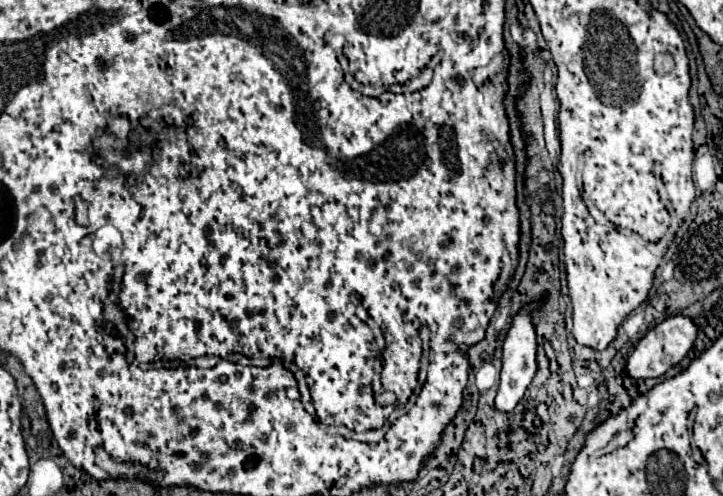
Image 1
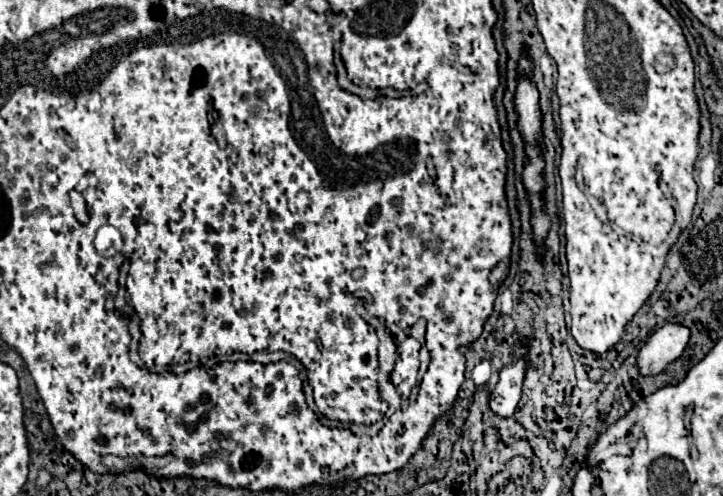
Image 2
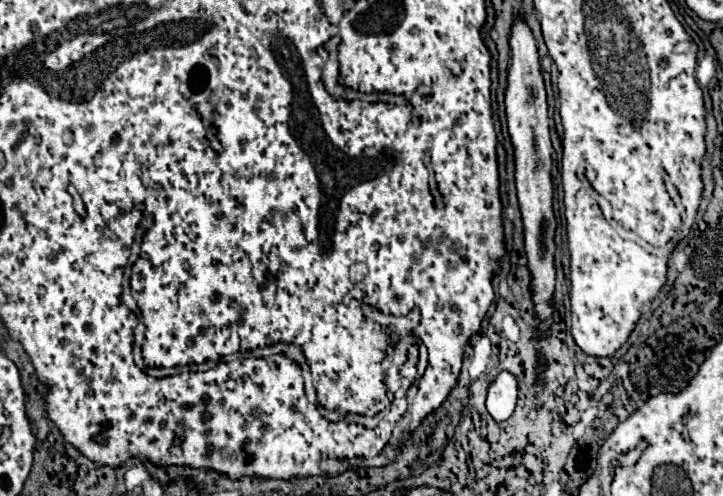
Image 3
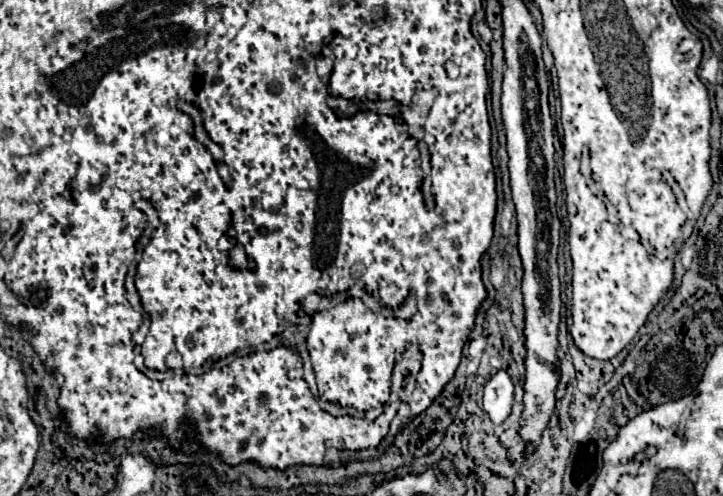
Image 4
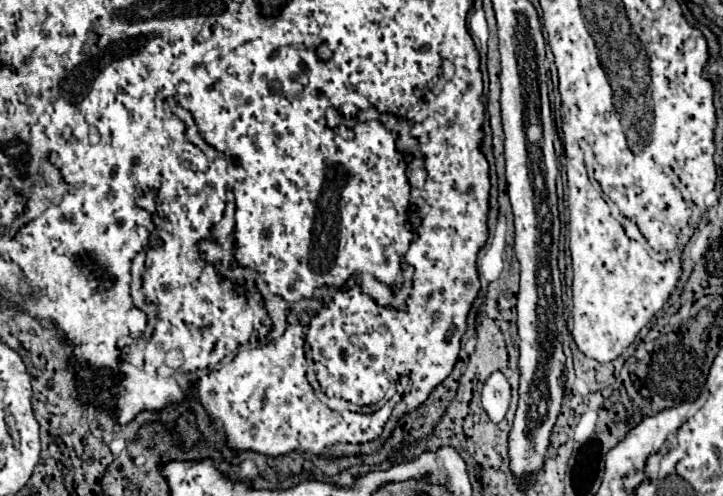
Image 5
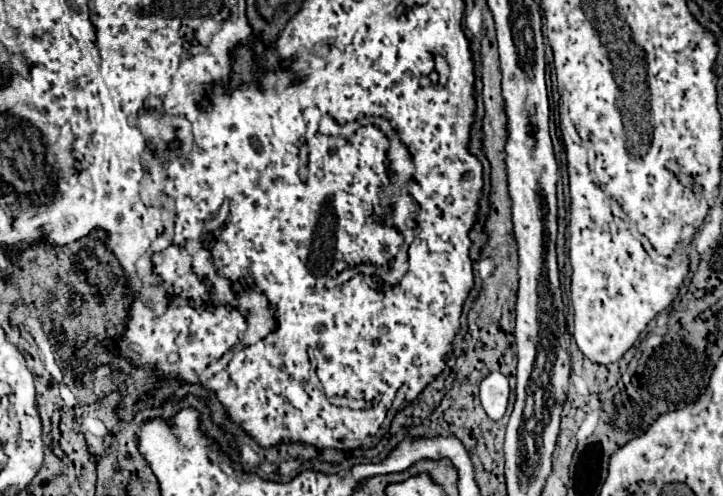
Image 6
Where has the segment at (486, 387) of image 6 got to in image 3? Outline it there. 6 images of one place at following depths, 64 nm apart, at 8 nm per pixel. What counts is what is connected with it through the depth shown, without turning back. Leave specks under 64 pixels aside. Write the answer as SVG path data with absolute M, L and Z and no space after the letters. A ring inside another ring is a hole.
M500 372L496 380L488 386L488 396L486 396L486 410L496 422L504 422L512 416L514 406L516 406L516 396L518 396L518 382L516 376L510 372Z

